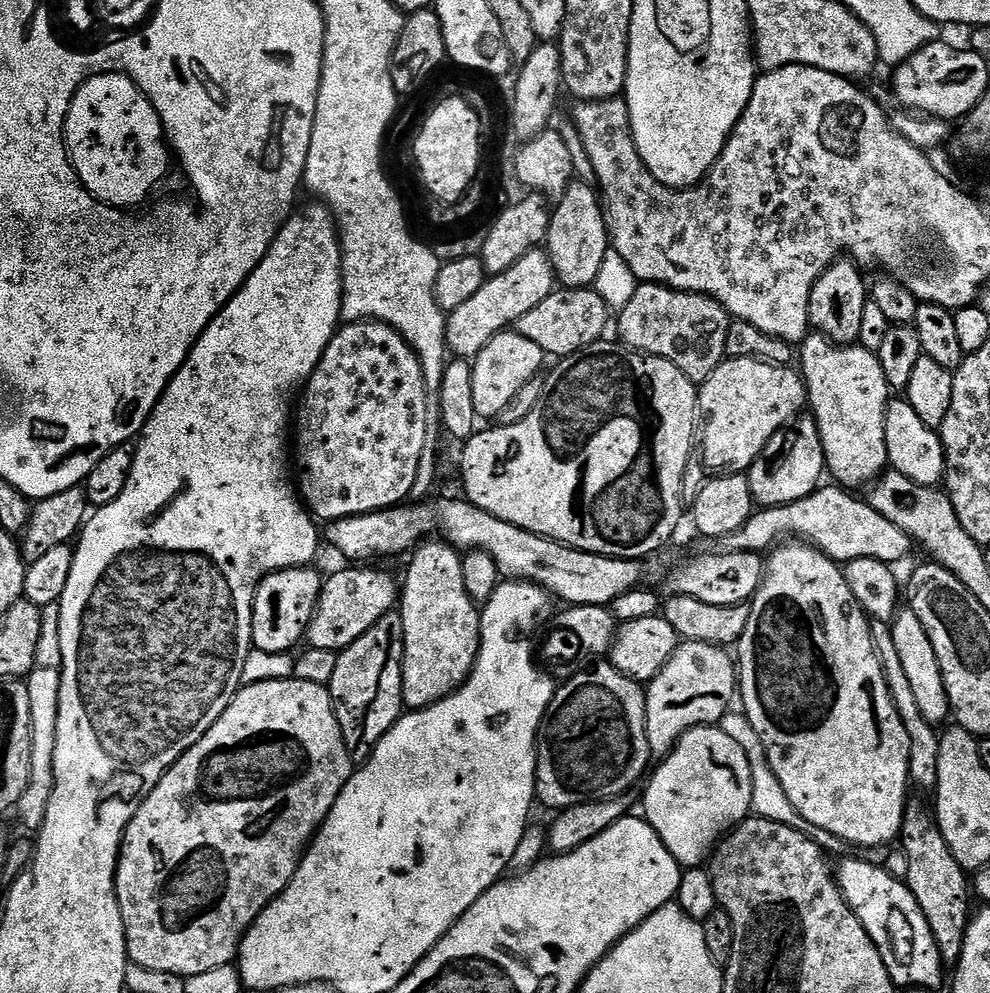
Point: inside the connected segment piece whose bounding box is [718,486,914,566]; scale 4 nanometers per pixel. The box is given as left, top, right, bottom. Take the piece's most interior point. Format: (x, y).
(833, 520)

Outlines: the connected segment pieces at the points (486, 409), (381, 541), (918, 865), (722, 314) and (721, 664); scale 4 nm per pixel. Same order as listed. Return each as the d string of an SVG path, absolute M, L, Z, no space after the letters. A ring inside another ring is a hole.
M505 330L497 334L474 357L472 364L472 377L474 378L474 410L477 417L492 416L499 417L501 410L510 403L510 398L526 386L527 380L541 375L546 353L530 338L522 338L515 330Z
M467 498L460 500L440 500L437 504L431 502L408 502L395 508L383 508L381 512L361 512L359 514L344 514L326 528L326 540L333 544L348 562L372 562L375 556L400 556L411 553L425 538L439 533L447 543L457 550L468 552L486 552L494 558L501 577L504 580L528 580L532 584L544 588L549 596L557 601L565 600L568 606L581 604L582 606L598 606L599 608L611 605L622 594L631 588L641 587L644 576L644 560L616 560L613 556L599 556L559 544L545 536L534 534L530 530L522 530L510 522L502 522L502 518L494 518L486 510L474 506Z
M915 798L904 805L904 856L908 859L908 889L914 894L930 930L934 934L934 942L940 951L940 958L945 965L955 965L962 954L964 932L968 928L970 911L968 912L968 896L970 900L970 880L962 866L950 854L940 829L931 817L924 813L924 808Z
M637 283L634 298L619 309L620 336L627 347L657 356L682 370L686 378L699 386L714 374L726 357L726 334L730 317L726 309L709 296L697 292L677 292L664 284Z
M684 642L676 653L662 666L662 670L653 680L647 681L646 730L648 731L648 750L653 757L663 758L676 747L677 740L689 728L702 728L719 725L721 718L733 707L732 699L738 696L738 668L727 656L723 647L706 642Z

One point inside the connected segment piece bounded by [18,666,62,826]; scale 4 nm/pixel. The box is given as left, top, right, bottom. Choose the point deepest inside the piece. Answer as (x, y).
(44, 684)

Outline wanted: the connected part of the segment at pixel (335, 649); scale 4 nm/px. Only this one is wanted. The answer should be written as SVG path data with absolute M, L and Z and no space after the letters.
M346 566L323 581L316 613L308 624L306 640L311 647L339 654L350 647L366 630L370 630L387 612L398 604L400 588L386 572L370 570L368 566Z

